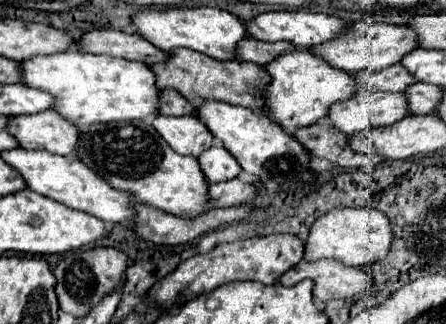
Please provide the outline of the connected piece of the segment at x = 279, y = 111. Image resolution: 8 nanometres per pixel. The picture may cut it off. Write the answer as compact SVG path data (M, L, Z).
M306 48L282 54L278 60L270 62L266 70L272 76L272 82L266 88L266 114L288 132L294 126L316 124L320 118L328 116L332 104L352 98L358 90L352 74L332 68L322 56L316 56Z

